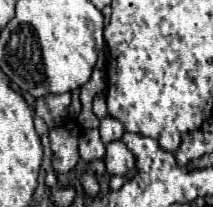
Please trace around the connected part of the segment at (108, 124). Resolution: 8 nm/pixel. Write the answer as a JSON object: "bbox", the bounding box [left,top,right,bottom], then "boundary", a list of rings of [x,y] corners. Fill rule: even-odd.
{"bbox":[99,116,123,144],"boundary":[[[105,116],[101,118],[101,124],[99,124],[99,132],[101,132],[101,140],[103,144],[109,144],[113,140],[119,140],[123,136],[123,124],[111,116]]]}

